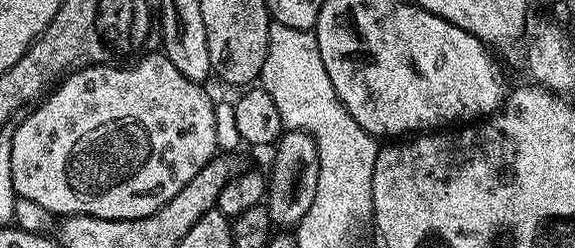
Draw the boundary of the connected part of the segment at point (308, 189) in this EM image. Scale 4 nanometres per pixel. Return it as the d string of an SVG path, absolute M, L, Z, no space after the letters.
M285 129L274 147L274 153L272 178L270 174L266 182L266 205L271 225L276 228L295 228L302 216L310 212L310 204L314 204L314 192L318 188L316 145L306 132Z

